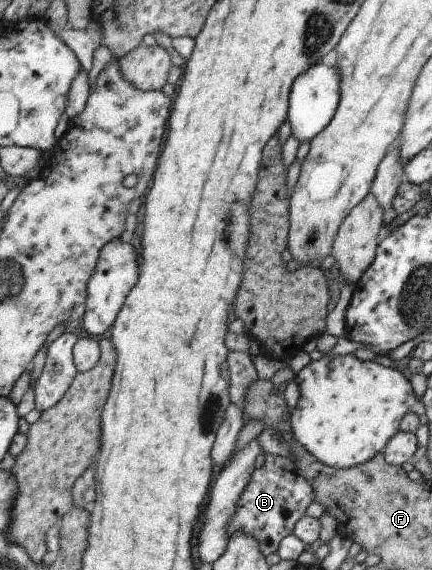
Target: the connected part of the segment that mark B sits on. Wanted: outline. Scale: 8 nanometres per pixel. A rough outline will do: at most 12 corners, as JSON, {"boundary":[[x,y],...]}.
{"boundary":[[292,459],[253,473],[229,527],[276,553],[317,499]]}

